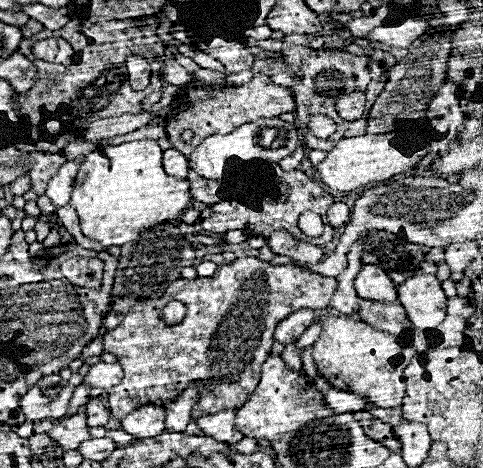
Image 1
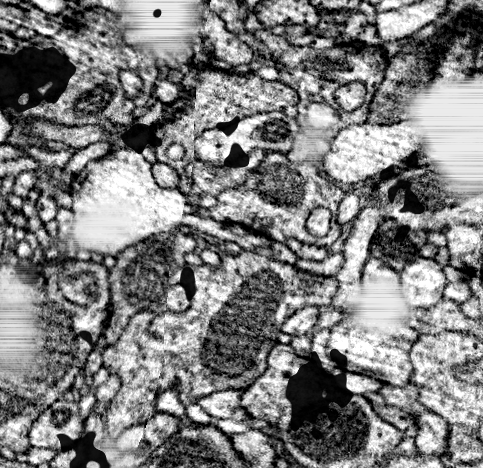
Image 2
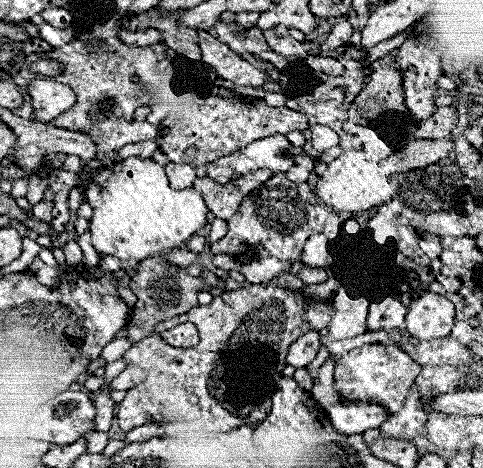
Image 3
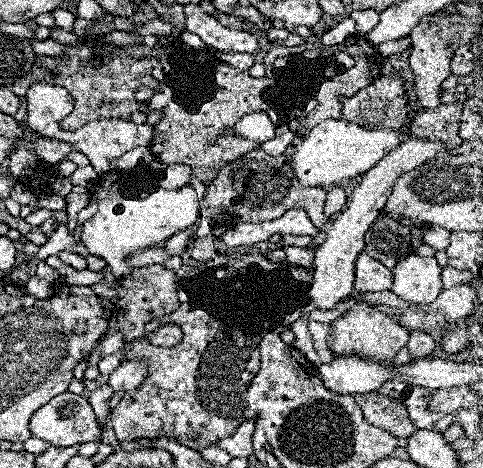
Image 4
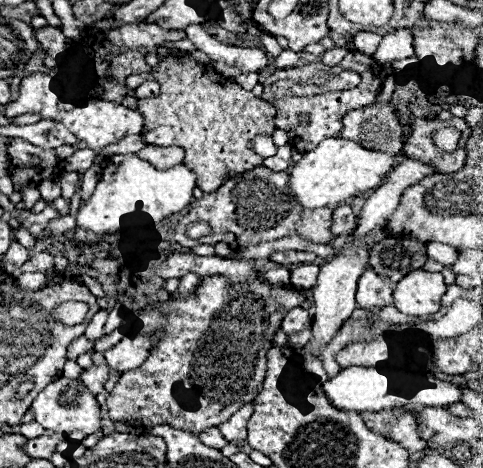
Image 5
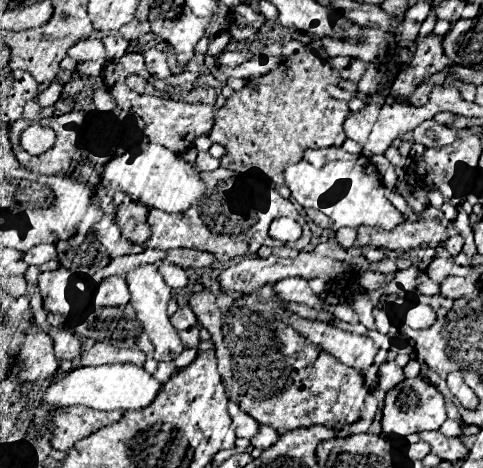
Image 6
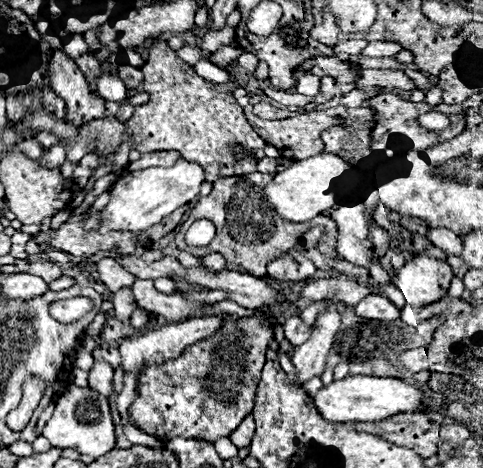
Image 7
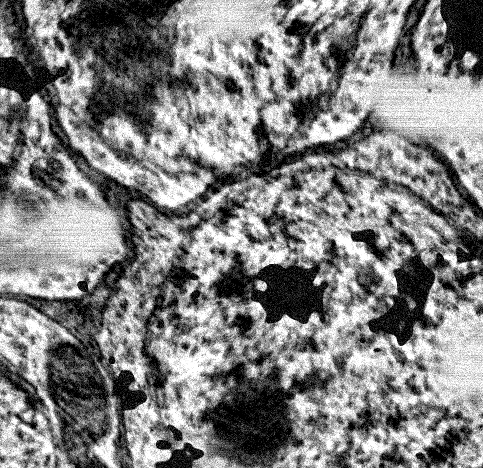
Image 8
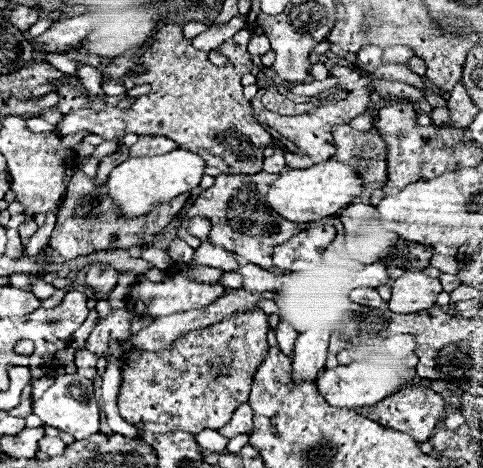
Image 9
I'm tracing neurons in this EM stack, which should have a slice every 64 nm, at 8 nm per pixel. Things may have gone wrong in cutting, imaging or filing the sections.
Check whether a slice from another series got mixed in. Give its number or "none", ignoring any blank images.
8

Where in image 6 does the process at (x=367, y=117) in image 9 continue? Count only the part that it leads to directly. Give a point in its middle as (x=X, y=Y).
(x=105, y=104)

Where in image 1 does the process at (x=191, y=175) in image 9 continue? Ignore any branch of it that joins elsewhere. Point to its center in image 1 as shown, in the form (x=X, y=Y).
(x=123, y=189)

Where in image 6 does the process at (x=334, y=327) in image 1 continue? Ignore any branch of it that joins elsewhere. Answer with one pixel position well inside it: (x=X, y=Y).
(x=100, y=354)

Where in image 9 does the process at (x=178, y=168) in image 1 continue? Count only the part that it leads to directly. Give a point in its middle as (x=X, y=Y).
(x=147, y=146)

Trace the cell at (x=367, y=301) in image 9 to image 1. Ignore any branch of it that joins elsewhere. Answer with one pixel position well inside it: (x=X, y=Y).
(x=372, y=284)

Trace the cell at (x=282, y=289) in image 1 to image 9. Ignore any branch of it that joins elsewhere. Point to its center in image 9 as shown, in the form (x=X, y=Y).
(x=194, y=383)

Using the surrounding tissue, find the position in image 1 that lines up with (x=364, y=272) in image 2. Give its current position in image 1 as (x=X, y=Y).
(x=361, y=279)

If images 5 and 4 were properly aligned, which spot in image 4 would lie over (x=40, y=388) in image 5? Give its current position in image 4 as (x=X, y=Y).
(x=45, y=404)

